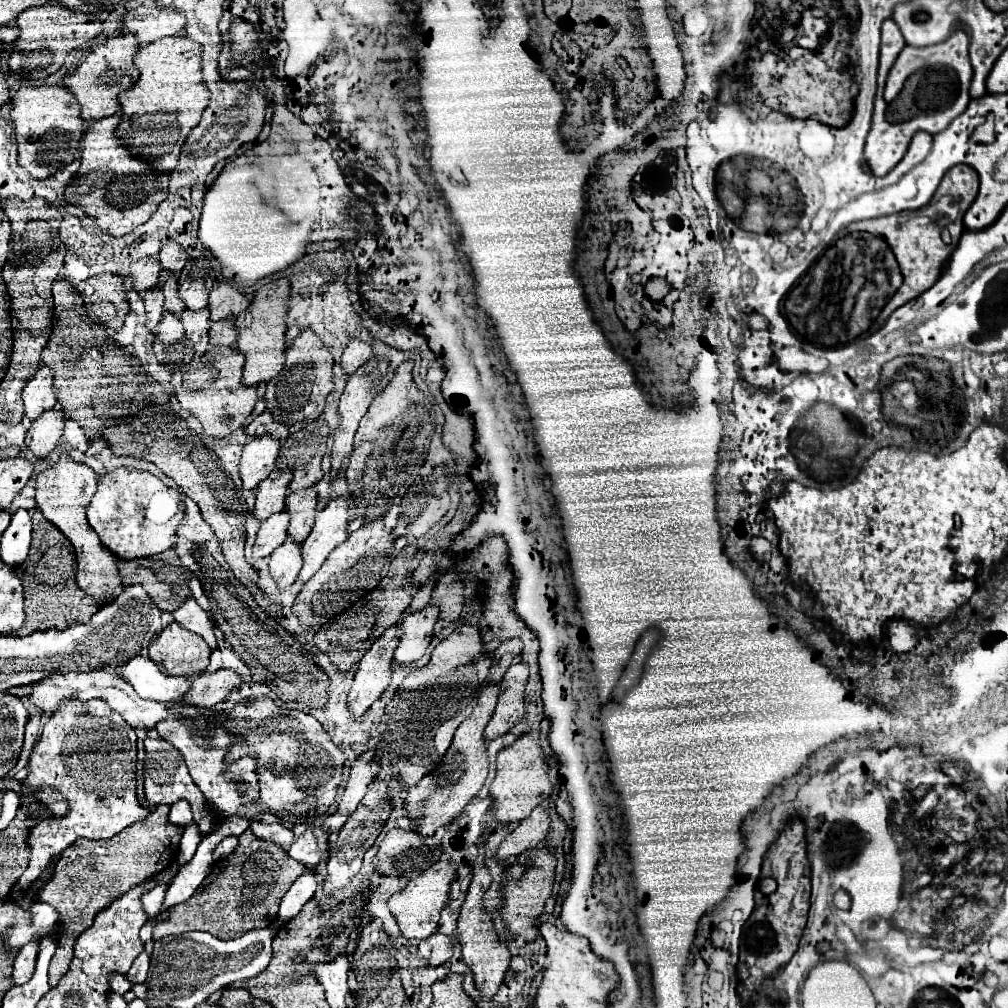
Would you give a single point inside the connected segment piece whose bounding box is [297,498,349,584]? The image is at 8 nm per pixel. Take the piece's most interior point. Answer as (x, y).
(330, 529)

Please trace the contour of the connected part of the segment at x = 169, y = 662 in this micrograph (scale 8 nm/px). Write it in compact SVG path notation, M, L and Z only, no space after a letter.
M177 622L169 624L157 636L157 640L149 644L149 658L155 660L157 666L169 676L197 676L205 672L205 668L209 666L209 656L211 656L211 648L207 646L207 642L199 634L181 628Z

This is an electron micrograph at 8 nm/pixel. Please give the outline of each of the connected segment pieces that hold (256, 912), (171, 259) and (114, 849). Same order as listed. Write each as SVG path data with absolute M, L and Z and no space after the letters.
M245 830L239 836L239 846L229 860L221 860L221 868L201 882L195 894L177 904L167 922L159 922L153 928L153 938L167 934L183 934L189 930L203 930L217 938L239 938L253 928L269 926L275 916L283 894L305 872L301 862L295 862L273 842L265 842Z
M167 244L159 252L159 262L161 262L163 270L167 270L171 274L181 272L187 260L188 255L183 252L183 248L179 244Z
M159 804L145 820L127 826L111 840L89 840L77 838L55 862L53 874L35 892L35 902L47 902L59 912L59 926L63 932L57 938L57 950L49 964L49 984L57 986L59 978L69 970L73 960L75 940L93 924L95 916L109 908L117 898L127 894L131 888L145 884L157 872L165 870L179 852L179 840L183 826L169 824L169 806Z

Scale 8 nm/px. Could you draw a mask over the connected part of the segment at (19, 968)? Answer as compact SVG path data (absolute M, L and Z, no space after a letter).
M37 940L37 944L27 944L25 948L21 948L21 952L17 952L15 964L13 964L13 980L15 980L15 984L25 984L31 978L33 968L35 968L37 950L39 950L39 940Z

